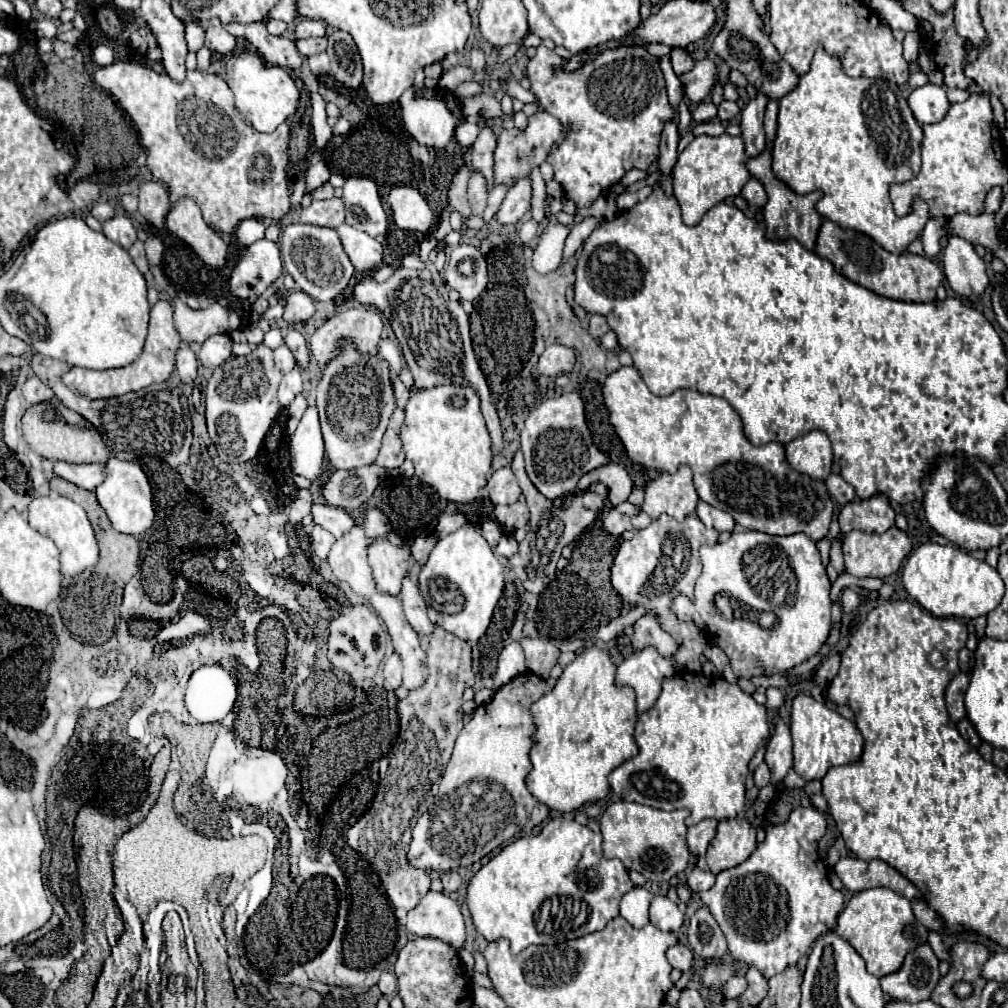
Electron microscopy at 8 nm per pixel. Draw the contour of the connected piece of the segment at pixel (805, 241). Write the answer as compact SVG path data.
M766 146L762 150L762 154L754 156L754 158L748 158L746 162L746 168L748 172L758 178L764 188L766 188L766 194L768 194L768 204L764 206L764 220L766 220L766 238L770 240L786 240L786 238L794 238L798 240L802 246L806 246L808 250L814 248L814 242L816 242L816 234L818 234L818 228L822 224L822 216L816 212L816 202L822 198L822 192L816 190L816 192L810 192L806 196L798 196L786 182L778 180L776 174L772 172L772 152L770 152L770 146Z

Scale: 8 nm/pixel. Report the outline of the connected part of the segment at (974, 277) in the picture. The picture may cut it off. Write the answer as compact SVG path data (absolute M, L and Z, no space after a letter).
M950 236L944 248L944 274L950 290L976 302L988 288L988 274L984 260L974 252L974 246L958 236Z

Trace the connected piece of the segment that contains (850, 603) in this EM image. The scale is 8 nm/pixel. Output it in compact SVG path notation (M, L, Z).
M849 588L843 590L840 602L844 613L855 612L861 604L859 594Z

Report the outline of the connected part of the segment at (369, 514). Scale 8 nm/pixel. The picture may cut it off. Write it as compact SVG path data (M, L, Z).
M368 508L364 512L364 530L368 538L374 538L374 536L386 536L392 528L390 528L388 518L380 510Z

